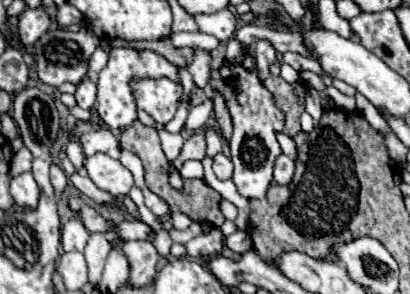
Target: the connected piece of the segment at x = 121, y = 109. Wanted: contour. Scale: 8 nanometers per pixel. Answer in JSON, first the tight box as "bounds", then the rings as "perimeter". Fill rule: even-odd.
{"bounds":[96,49,180,131],"perimeter":[[[112,49],[110,51],[110,59],[108,65],[100,71],[98,75],[98,101],[96,101],[96,111],[100,115],[100,119],[112,129],[112,131],[124,131],[126,127],[130,127],[138,115],[138,105],[134,101],[134,93],[132,93],[132,79],[170,79],[174,83],[180,83],[180,69],[178,65],[170,63],[168,59],[164,59],[162,55],[158,55],[156,51],[138,51],[138,49]]]}

